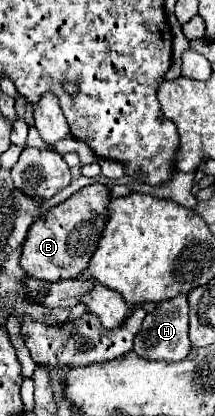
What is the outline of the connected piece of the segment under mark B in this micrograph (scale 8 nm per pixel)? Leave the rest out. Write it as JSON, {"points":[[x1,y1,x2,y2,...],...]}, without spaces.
{"points":[[96,182,78,190,68,200,50,208,44,216,40,216,30,226,26,242,22,246,20,266,26,272,26,276,46,282,80,276,86,270,102,236,104,224,108,220,108,210,106,210,108,200,110,200,108,186]]}

